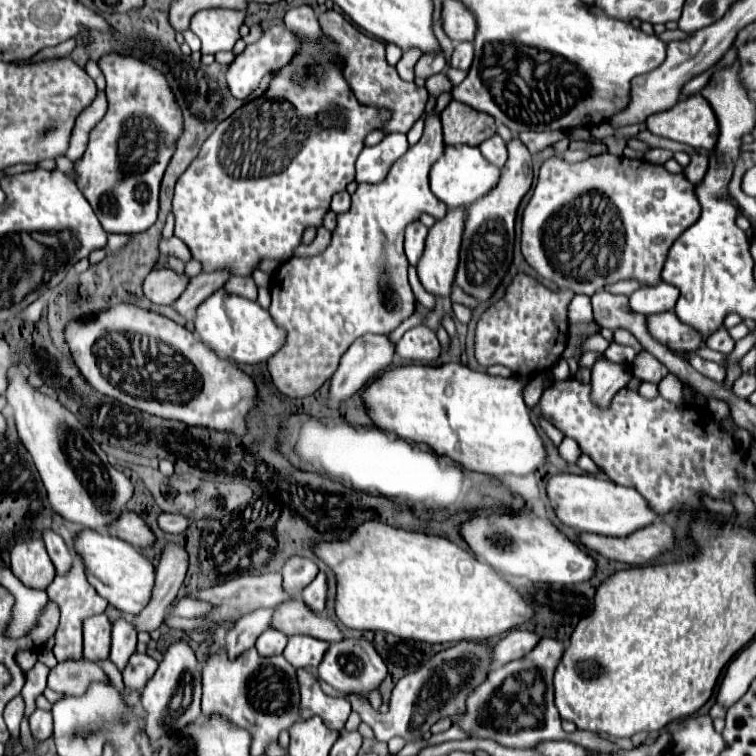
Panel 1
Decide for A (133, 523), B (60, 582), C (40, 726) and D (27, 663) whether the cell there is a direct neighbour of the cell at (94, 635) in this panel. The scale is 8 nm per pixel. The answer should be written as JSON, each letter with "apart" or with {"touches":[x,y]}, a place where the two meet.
{"A":"apart","B":{"touches":[82,630]},"C":"apart","D":"apart"}

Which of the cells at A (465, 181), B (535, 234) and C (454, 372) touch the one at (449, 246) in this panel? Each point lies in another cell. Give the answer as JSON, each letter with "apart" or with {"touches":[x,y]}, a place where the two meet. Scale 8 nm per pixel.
{"A":{"touches":[456,206]},"B":"apart","C":"apart"}

